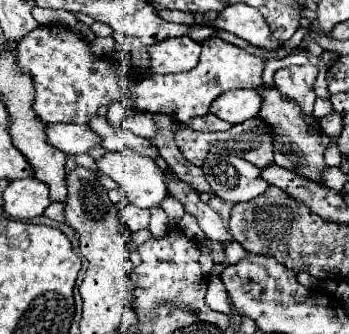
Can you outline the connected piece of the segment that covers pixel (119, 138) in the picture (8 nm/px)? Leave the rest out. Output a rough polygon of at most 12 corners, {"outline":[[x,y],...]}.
{"outline":[[102,116],[88,126],[102,136],[104,150],[160,156],[150,138],[112,128]]}

